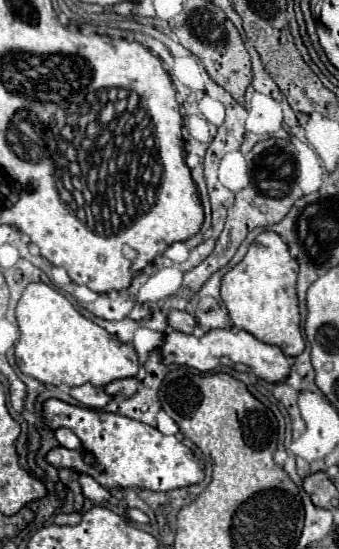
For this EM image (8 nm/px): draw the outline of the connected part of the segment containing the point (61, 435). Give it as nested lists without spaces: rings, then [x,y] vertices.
[[[56,430],[54,436],[60,442],[60,446],[64,446],[68,450],[82,450],[80,440],[78,440],[78,436],[72,430]]]

